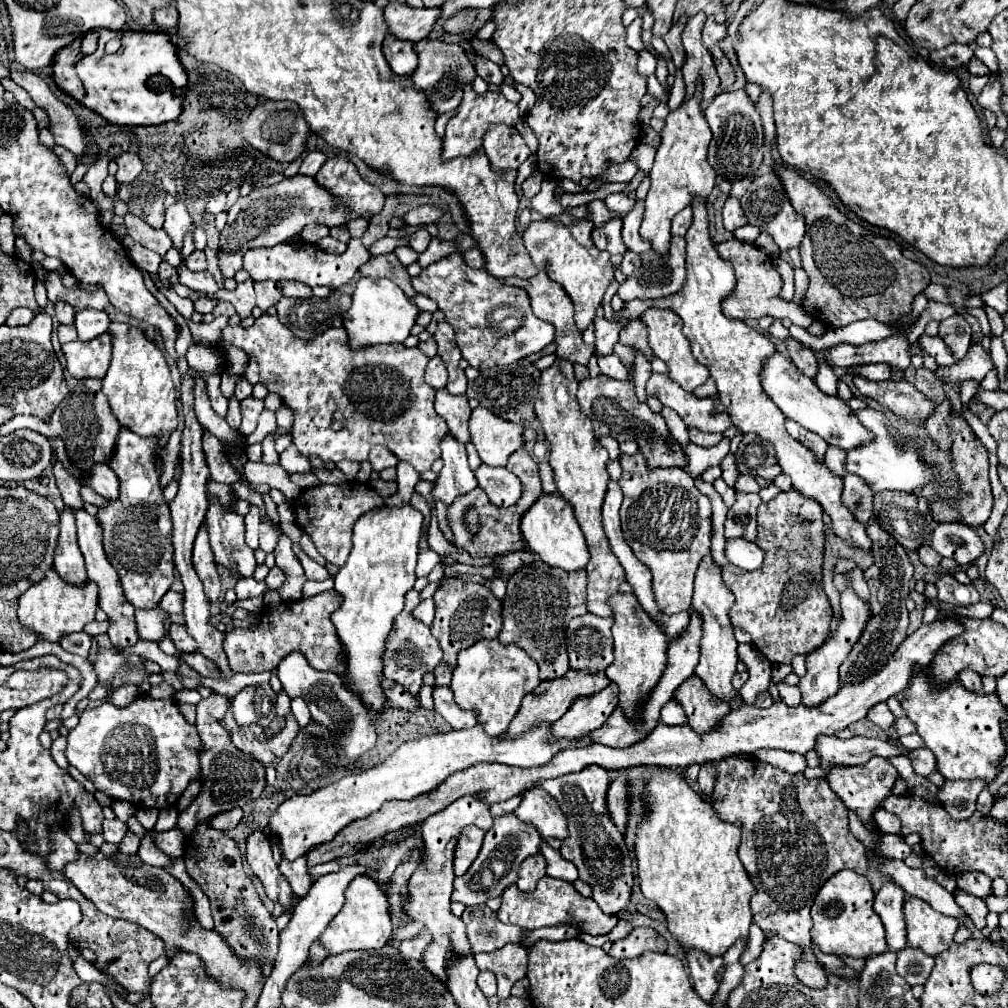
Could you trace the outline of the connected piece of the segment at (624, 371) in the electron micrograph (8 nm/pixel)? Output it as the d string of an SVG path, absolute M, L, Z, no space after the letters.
M607 355L607 357L599 357L599 367L601 373L617 379L617 381L627 381L629 379L629 369L621 363L621 359L617 355Z

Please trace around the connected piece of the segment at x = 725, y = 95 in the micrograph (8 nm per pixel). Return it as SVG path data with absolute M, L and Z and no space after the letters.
M745 89L719 93L705 109L705 115L707 115L707 121L713 131L713 141L709 145L707 161L711 163L715 173L731 183L735 183L737 179L755 177L755 173L763 161L765 137L763 137L761 117L759 117L753 101L747 97Z

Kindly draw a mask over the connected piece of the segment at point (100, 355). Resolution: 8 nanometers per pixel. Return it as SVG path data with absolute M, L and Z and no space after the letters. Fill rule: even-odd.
M111 333L99 335L99 339L83 343L71 341L63 345L67 359L67 371L75 379L103 379L111 361Z

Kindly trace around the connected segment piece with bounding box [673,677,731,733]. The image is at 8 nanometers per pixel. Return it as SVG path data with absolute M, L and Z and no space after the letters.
M691 677L679 685L673 697L683 705L689 719L689 727L699 733L713 731L723 721L723 715L731 711L725 701L721 703L719 699L711 697L711 693L703 691L703 687L699 687L699 683L695 683L695 679Z

